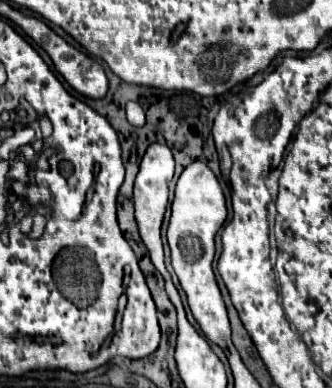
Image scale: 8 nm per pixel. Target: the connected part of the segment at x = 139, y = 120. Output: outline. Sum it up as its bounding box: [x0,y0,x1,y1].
[126,102,146,127]

